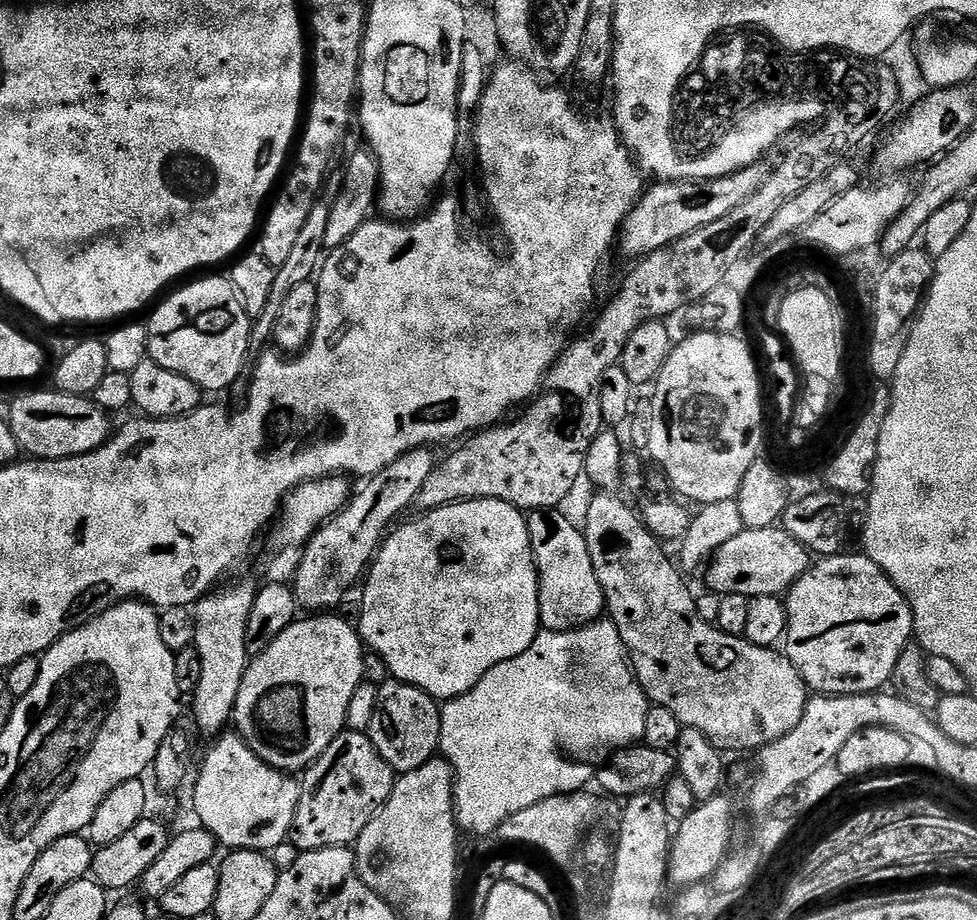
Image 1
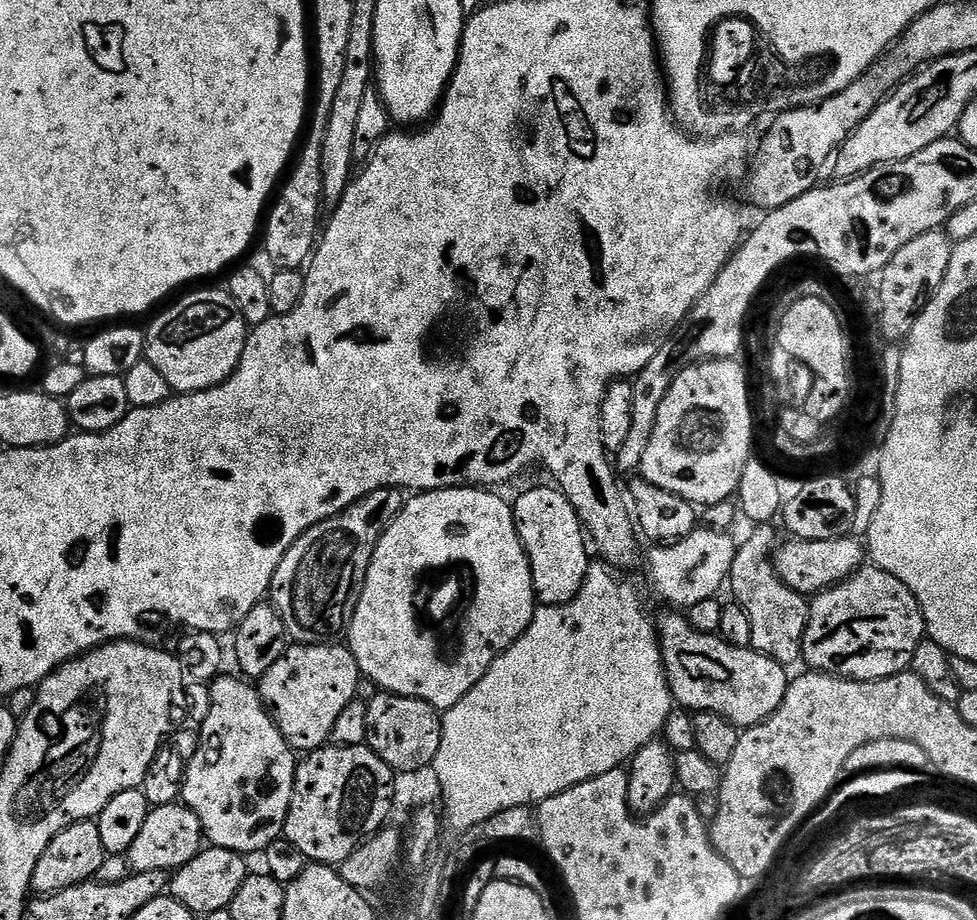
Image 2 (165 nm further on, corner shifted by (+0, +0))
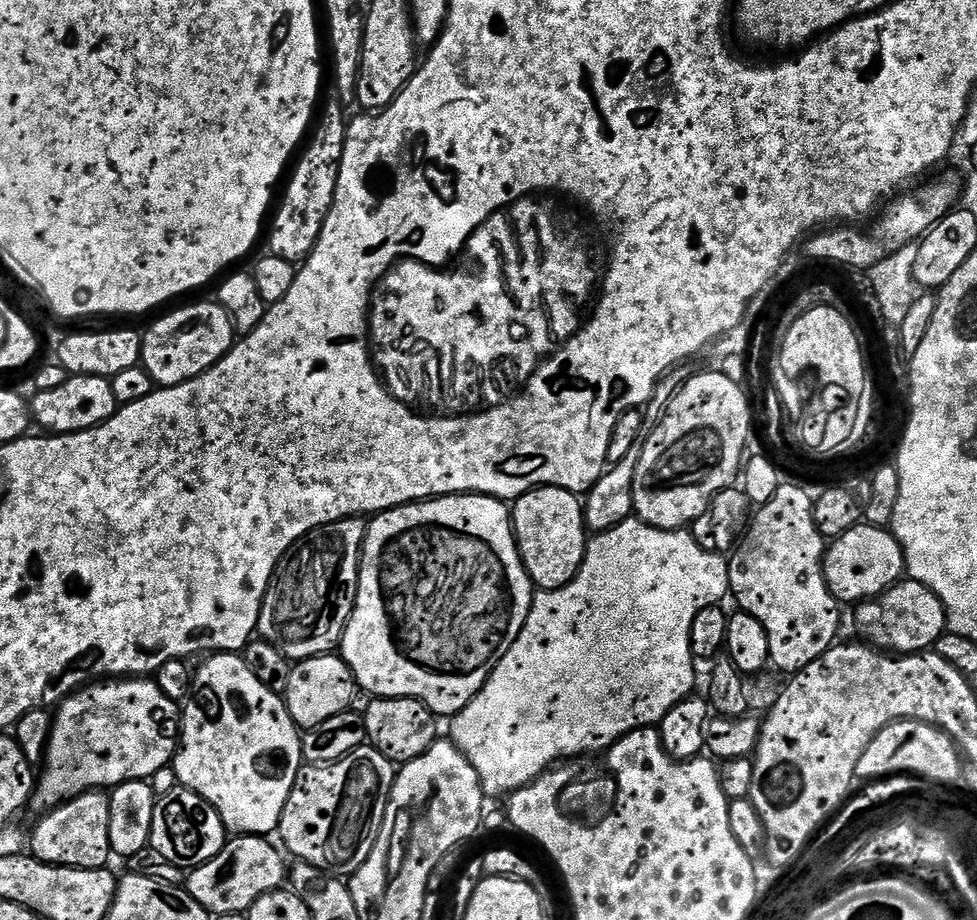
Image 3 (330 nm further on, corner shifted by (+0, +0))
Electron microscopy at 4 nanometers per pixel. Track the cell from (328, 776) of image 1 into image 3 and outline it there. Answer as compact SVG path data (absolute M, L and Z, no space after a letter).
M365 746L354 749L349 756L335 760L333 764L305 763L301 767L294 782L294 790L290 790L286 810L282 810L278 829L278 836L284 839L283 847L288 847L297 861L313 864L335 877L348 878L360 869L366 858L370 858L370 850L374 850L376 836L384 821L384 804L381 793L380 796L376 793L380 788L380 776L368 760L380 759L381 754L377 748Z

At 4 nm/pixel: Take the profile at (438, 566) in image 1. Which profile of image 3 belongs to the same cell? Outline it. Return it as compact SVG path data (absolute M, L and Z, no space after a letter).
M461 494L459 496L437 496L430 500L421 500L415 504L404 504L400 508L392 508L389 512L382 512L371 517L370 523L367 525L364 534L364 545L360 551L360 577L358 578L358 590L356 591L356 605L352 611L351 618L348 619L348 625L344 631L338 645L339 651L347 662L348 668L352 672L352 677L359 687L372 693L373 697L381 696L405 696L406 698L414 698L421 700L431 712L438 718L451 718L458 715L463 708L478 694L478 690L482 690L482 686L490 678L490 674L494 670L494 666L498 666L498 662L502 658L502 654L506 654L506 650L510 650L510 646L514 646L514 638L518 638L518 634L522 634L522 626L526 626L526 614L530 614L530 606L534 595L534 585L528 576L528 571L524 568L524 563L520 557L520 551L516 545L516 533L512 530L512 513L509 505L503 500L498 500L494 496L482 496L479 494Z

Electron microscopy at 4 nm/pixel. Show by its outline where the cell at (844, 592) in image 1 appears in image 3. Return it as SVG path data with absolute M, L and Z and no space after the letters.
M911 578L901 579L899 584L889 588L883 596L865 603L863 608L865 634L873 636L868 637L873 641L881 640L876 641L881 645L889 644L884 646L896 654L929 651L938 642L938 638L944 635L948 626L946 610L938 594Z

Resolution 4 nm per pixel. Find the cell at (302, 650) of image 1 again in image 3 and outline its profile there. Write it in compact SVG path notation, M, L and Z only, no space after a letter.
M343 655L311 656L292 664L290 686L287 692L283 693L284 703L287 704L288 713L296 727L307 730L314 726L322 726L322 722L334 718L334 714L349 711L350 698L357 687Z

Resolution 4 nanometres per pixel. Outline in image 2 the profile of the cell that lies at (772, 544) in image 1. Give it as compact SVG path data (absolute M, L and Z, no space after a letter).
M852 536L829 538L827 542L810 542L795 538L785 539L785 544L777 547L774 558L777 572L788 586L806 598L815 597L828 588L835 588L848 576L853 576L866 560L866 548Z

